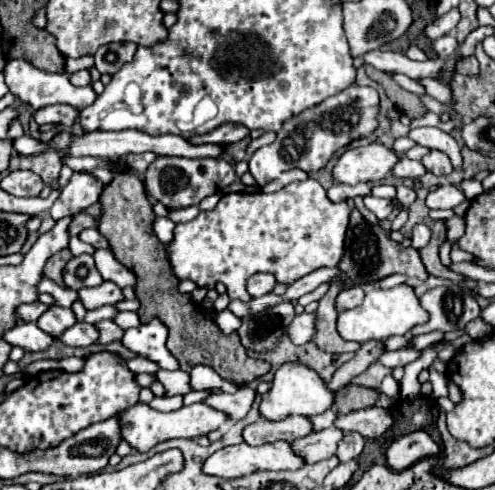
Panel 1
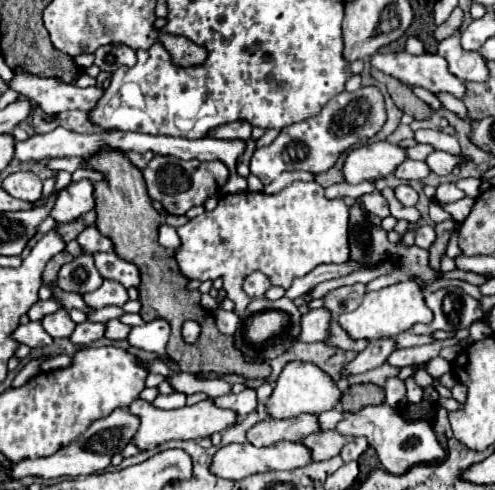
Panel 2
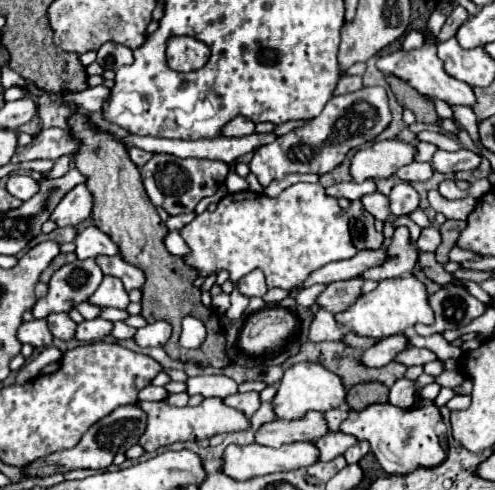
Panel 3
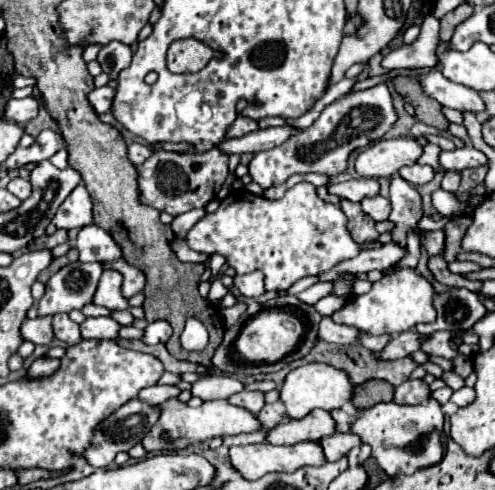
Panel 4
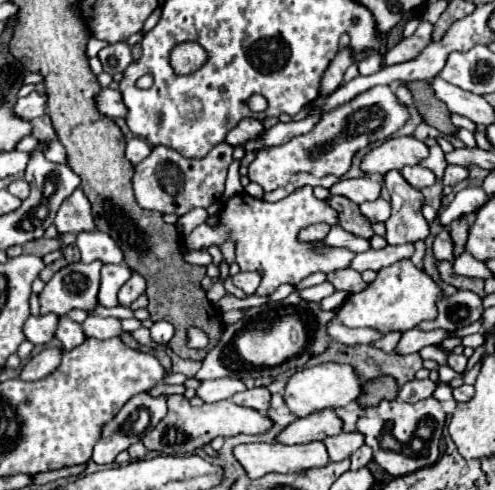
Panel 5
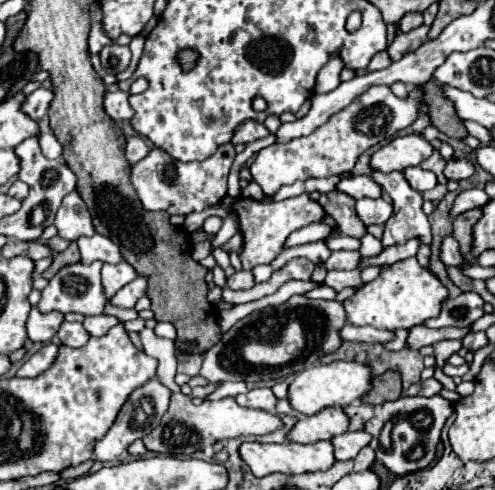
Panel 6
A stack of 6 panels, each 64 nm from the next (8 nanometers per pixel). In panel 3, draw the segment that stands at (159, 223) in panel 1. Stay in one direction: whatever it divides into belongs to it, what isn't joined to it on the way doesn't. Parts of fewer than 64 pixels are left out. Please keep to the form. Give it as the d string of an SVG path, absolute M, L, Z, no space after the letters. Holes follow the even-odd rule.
M170 230L170 232L168 232L164 244L166 244L168 252L172 252L174 256L180 256L180 258L188 256L188 246L186 246L186 242L182 240L182 236L180 236L176 230Z

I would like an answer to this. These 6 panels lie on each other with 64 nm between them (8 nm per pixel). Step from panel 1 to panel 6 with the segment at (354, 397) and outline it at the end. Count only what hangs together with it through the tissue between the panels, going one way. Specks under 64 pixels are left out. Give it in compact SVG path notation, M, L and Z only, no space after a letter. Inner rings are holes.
M384 372L372 380L372 390L362 398L362 402L380 406L388 400L398 400L402 396L402 380L400 372Z

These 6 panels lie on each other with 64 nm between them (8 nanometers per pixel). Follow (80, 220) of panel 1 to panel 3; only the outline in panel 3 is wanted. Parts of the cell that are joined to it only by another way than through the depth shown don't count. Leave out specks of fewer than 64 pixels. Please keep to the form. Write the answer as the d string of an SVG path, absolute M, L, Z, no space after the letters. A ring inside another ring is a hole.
M66 226L66 228L56 228L54 232L50 232L50 240L56 240L58 244L62 242L72 242L76 238L76 228Z

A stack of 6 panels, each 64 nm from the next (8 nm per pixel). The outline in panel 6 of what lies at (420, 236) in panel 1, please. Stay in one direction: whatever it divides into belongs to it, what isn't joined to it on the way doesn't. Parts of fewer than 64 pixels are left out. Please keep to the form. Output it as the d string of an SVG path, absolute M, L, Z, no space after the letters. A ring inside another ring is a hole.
M446 236L444 242L442 242L442 254L440 254L442 262L446 266L466 266L466 264L472 264L462 252L460 252L460 246L456 244L456 240L452 236Z

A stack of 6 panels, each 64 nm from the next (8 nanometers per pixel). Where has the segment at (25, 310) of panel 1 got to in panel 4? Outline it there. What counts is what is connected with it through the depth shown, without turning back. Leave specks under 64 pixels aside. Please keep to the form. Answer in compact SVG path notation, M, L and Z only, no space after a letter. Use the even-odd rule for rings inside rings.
M74 262L74 264L68 264L64 268L60 268L46 284L44 296L38 302L38 316L52 316L52 314L58 314L58 312L70 312L74 308L82 310L86 304L92 302L92 296L98 288L100 274L102 274L102 264L100 262L90 262L90 264Z

